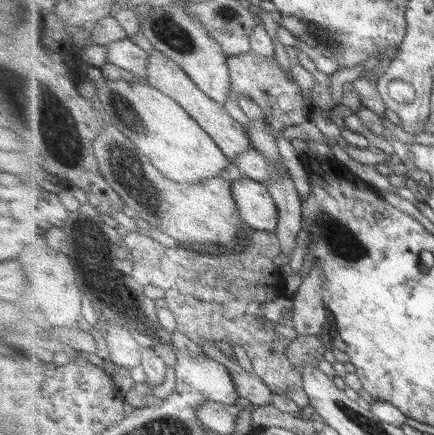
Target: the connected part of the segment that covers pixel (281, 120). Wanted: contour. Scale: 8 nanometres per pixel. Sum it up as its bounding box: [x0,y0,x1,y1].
[229,51,314,132]

